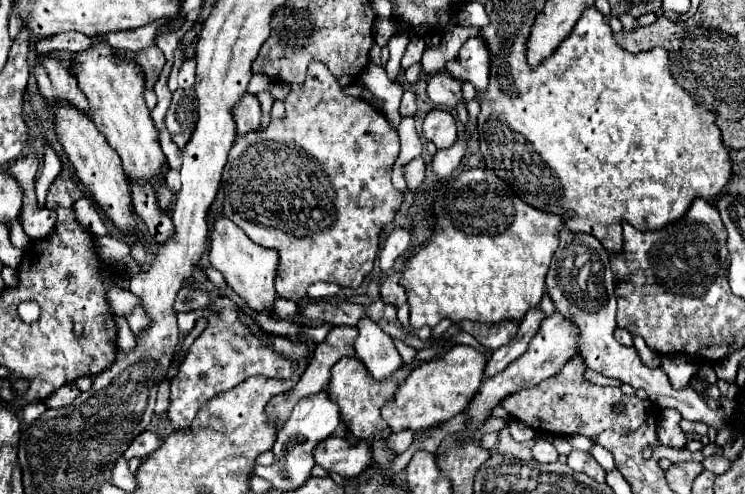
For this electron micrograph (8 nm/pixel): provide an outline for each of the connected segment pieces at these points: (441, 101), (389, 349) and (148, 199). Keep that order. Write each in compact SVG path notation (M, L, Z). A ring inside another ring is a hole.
M436 73L428 79L428 97L448 111L454 111L458 103L464 103L460 81L446 73Z
M362 317L356 329L358 329L358 337L354 341L354 349L358 359L364 361L370 375L378 377L380 381L390 377L404 365L398 349L394 347L392 337L386 335L372 319Z
M130 181L130 191L132 191L132 205L134 205L134 211L136 215L144 221L148 233L152 235L152 239L156 243L164 243L168 241L170 237L174 237L174 227L172 227L172 221L170 217L158 207L158 201L156 201L156 195L154 195L154 189L150 185L138 185L134 181Z

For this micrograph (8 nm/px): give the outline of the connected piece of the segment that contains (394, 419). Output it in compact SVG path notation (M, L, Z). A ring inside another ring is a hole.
M452 345L442 357L418 363L412 373L396 387L392 401L388 401L382 409L382 417L392 429L392 433L400 433L404 429L420 431L428 427L436 427L456 413L468 409L474 393L480 389L482 371L486 365L486 357L472 349L470 345Z

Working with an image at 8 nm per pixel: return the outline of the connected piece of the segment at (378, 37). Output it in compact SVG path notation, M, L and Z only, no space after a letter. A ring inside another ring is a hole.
M376 19L374 25L374 41L384 47L388 45L388 39L394 35L394 21L392 19Z

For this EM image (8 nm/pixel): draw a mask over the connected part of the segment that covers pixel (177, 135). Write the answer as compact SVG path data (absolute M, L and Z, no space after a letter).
M176 89L172 95L172 103L166 113L166 127L170 131L172 141L184 149L190 141L198 121L198 101L194 89Z

